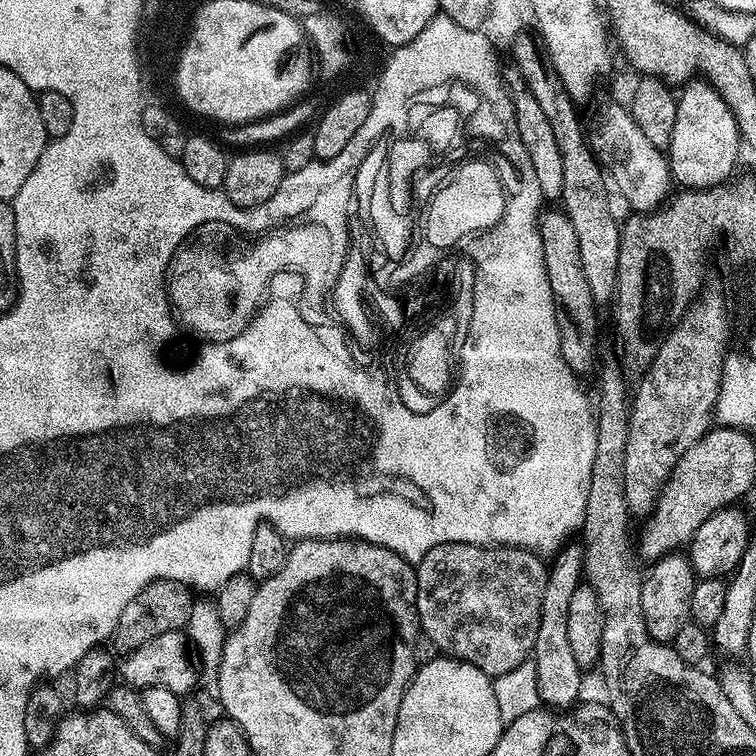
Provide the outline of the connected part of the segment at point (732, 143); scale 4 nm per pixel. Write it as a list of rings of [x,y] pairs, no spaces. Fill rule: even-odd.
[[[688,82],[682,91],[676,101],[678,118],[674,118],[674,134],[666,146],[672,178],[684,190],[714,188],[725,183],[736,168],[736,158],[742,153],[740,131],[730,106],[726,106],[711,84]]]

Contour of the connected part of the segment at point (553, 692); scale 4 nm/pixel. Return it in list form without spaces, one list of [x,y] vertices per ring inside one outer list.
[[[574,542],[562,548],[551,561],[548,568],[546,590],[542,590],[542,614],[538,622],[538,638],[534,638],[534,646],[530,657],[537,670],[538,694],[541,701],[545,705],[560,710],[581,699],[579,696],[582,669],[578,666],[578,662],[574,662],[574,653],[570,651],[566,613],[570,606],[570,597],[582,583],[583,574],[584,549],[579,543]]]

